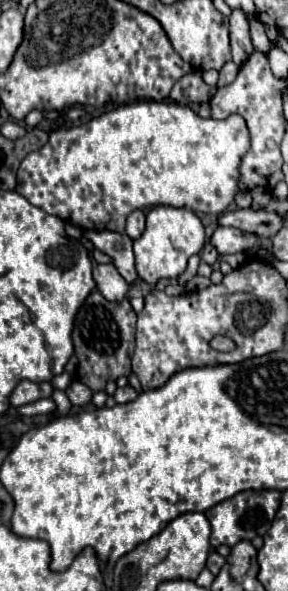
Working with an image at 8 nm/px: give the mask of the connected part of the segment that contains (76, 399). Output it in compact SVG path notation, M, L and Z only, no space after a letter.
M72 382L64 392L66 392L66 396L70 398L70 402L74 406L86 406L86 404L90 404L92 390L88 386L84 386L82 382Z

